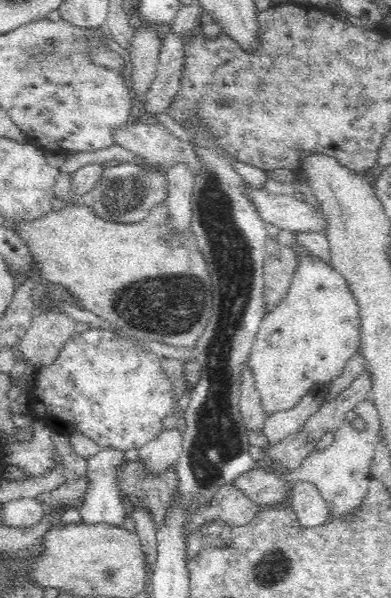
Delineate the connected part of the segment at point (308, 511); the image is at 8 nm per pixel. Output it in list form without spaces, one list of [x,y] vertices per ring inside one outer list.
[[[293,482],[290,488],[291,503],[299,523],[305,527],[324,525],[331,519],[330,510],[321,491],[311,482]]]

